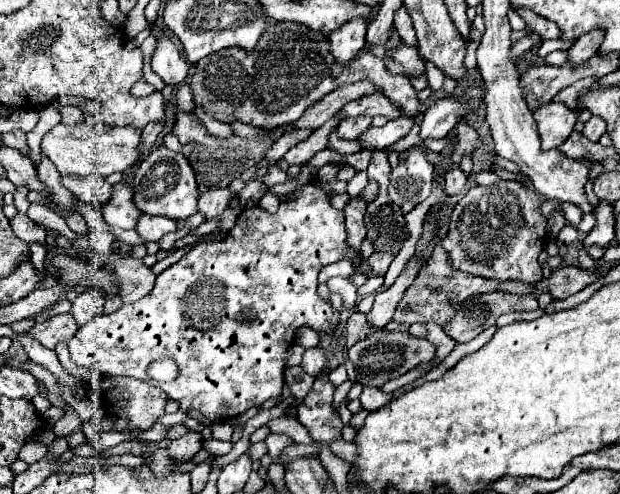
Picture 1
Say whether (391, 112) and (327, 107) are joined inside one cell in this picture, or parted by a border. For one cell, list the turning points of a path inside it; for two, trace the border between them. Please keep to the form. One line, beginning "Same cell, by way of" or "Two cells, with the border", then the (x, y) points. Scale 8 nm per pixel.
Two cells, with the border (341, 111), (348, 102), (381, 93)

